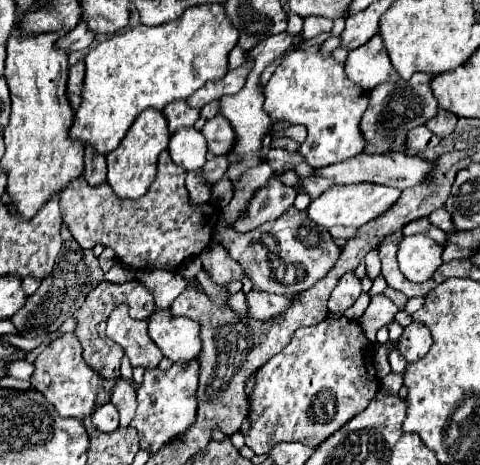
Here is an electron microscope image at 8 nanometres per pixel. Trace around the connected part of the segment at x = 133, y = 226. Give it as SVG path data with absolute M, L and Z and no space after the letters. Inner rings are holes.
M166 150L158 158L156 180L138 200L118 198L106 182L90 186L84 176L72 180L58 198L62 220L82 248L94 248L96 244L112 248L124 264L134 266L136 270L178 268L182 260L198 256L208 246L220 219L220 211L212 202L194 204L190 200L186 190L186 170L176 166Z

